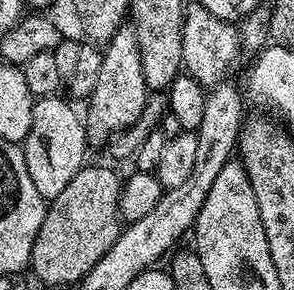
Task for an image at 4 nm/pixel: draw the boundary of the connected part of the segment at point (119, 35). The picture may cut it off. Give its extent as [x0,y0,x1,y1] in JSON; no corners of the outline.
[87,24,150,144]

